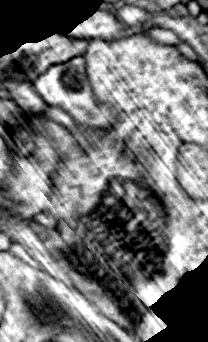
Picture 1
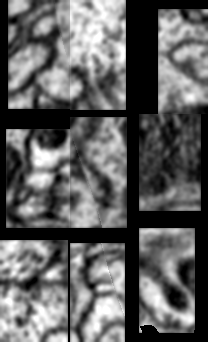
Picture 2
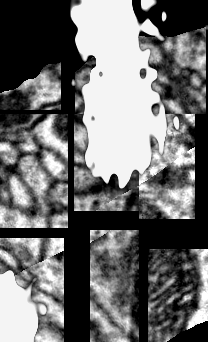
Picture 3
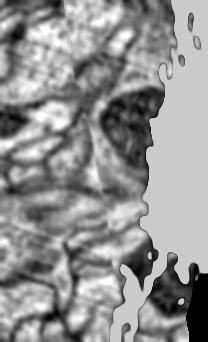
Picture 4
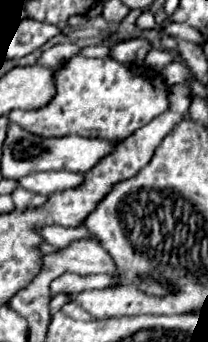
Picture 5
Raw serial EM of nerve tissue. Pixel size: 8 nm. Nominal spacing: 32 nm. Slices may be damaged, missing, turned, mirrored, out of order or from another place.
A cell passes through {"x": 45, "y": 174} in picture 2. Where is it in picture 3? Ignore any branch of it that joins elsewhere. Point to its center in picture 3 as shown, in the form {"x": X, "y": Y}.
{"x": 26, "y": 145}

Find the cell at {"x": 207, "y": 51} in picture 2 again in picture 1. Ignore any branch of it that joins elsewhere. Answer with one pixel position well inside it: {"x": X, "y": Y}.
{"x": 199, "y": 178}

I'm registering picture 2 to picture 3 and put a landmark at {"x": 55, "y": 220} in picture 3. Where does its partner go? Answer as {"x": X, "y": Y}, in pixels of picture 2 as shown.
{"x": 94, "y": 156}

